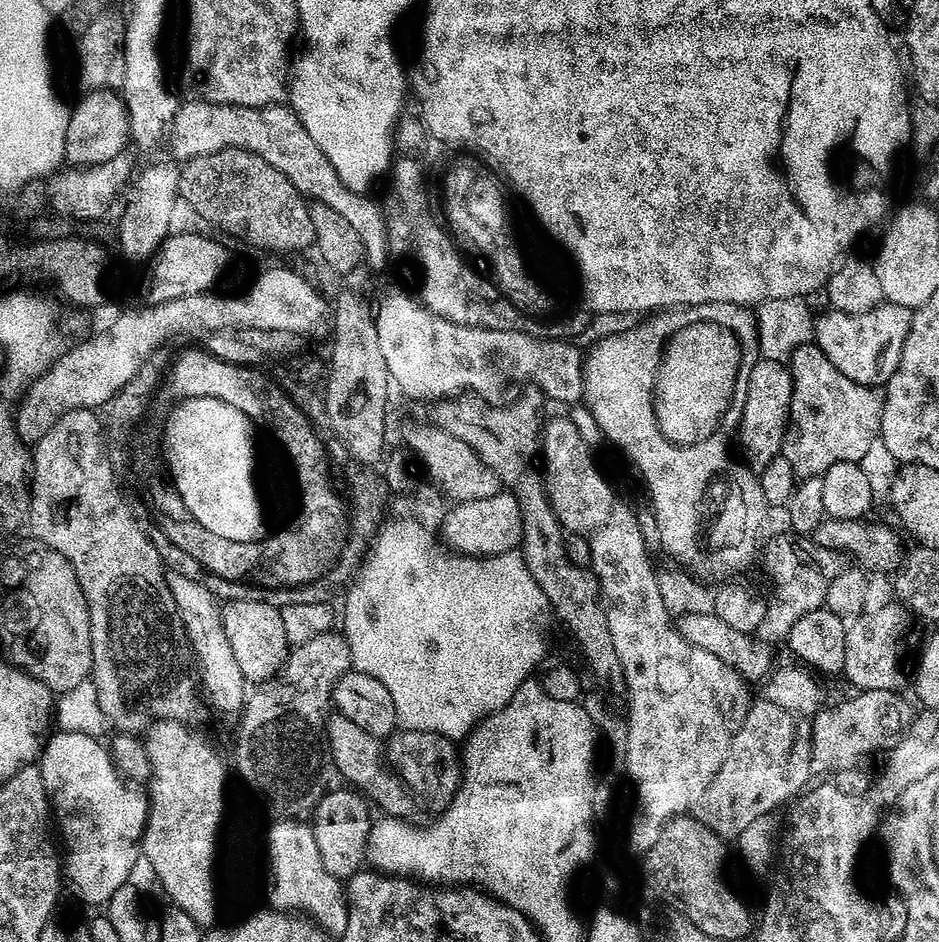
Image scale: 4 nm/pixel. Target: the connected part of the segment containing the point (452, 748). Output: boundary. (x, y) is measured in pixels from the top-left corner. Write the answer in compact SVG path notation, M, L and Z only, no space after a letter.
M397 731L389 741L387 761L400 773L402 779L418 792L422 784L431 800L438 808L447 807L460 788L463 777L462 762L455 741L432 731Z

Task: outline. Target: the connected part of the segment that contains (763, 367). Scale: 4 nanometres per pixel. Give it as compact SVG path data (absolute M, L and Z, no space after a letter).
M765 358L758 360L748 372L748 393L744 396L744 409L740 412L740 444L748 455L747 463L761 469L781 455L784 434L788 431L793 378L791 371L781 361Z

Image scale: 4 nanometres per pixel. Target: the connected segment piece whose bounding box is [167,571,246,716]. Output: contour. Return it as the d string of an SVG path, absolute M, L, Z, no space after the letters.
M181 572L167 573L170 594L174 598L174 606L178 606L178 614L184 623L188 635L188 645L192 648L195 667L198 669L198 684L202 696L220 712L232 716L241 711L246 699L246 681L242 670L238 670L238 662L234 659L234 650L230 650L230 642L226 639L226 630L222 626L222 604L213 592L206 590L203 579L191 580Z

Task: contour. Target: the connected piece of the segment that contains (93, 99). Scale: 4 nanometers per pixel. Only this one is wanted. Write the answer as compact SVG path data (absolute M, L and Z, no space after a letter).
M93 89L69 115L65 125L64 155L74 166L89 167L112 160L125 151L130 142L128 111L119 93L111 89Z

